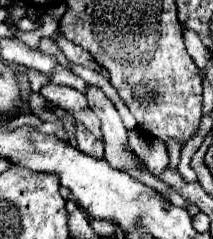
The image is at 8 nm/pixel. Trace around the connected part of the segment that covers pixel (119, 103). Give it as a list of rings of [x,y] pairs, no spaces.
[[[73,65],[73,73],[81,77],[88,84],[93,84],[103,91],[103,93],[115,104],[115,108],[121,116],[127,128],[135,128],[135,118],[129,112],[129,108],[125,106],[125,102],[117,94],[117,91],[111,85],[109,79],[102,73],[95,72],[94,70],[83,68],[80,65]]]

